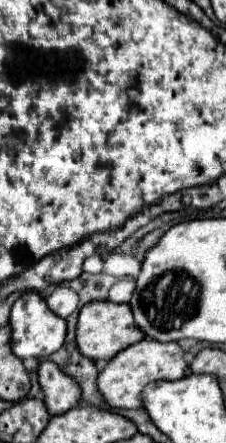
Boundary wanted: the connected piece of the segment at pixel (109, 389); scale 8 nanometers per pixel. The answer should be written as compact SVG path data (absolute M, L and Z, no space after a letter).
M144 337L142 341L120 351L98 375L98 387L104 395L106 403L114 409L138 409L142 407L142 391L152 381L162 379L182 379L188 373L188 361L184 359L184 349L178 343L162 343L152 337Z

